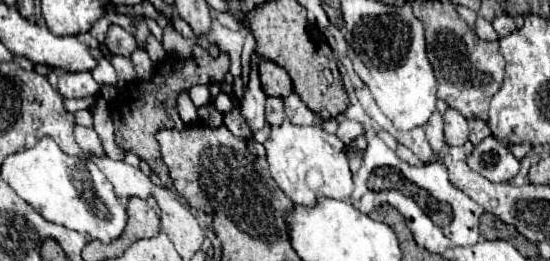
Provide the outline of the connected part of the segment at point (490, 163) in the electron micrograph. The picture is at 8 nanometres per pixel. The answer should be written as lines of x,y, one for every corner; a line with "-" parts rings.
493,136
475,146
467,164
489,182
509,182
519,172
519,160

